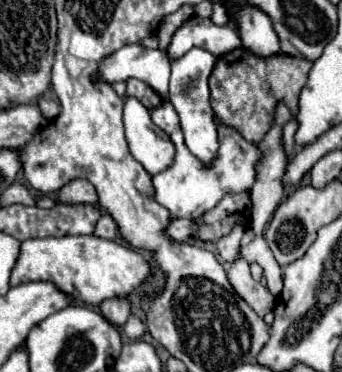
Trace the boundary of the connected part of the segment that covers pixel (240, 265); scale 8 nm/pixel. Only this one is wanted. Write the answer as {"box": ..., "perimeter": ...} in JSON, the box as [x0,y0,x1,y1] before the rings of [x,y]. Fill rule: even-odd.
{"box":[226,259,276,317],"perimeter":[[[238,259],[232,263],[230,271],[226,273],[230,285],[234,287],[234,291],[262,317],[276,301],[276,297],[258,281],[252,279],[250,275],[250,267],[244,259]]]}

